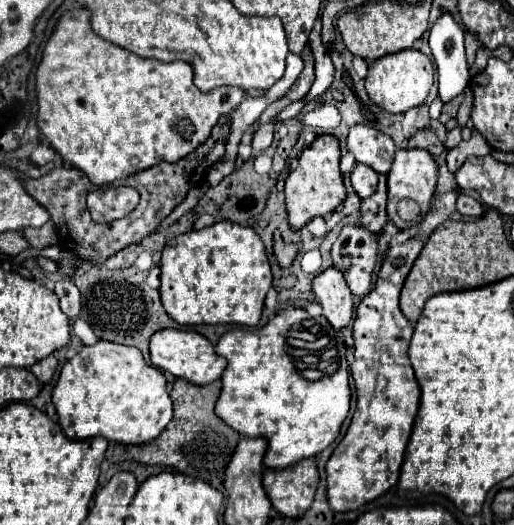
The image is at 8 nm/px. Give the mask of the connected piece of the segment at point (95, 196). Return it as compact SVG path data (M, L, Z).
M109 187L91 191L87 195L87 207L93 221L109 223L129 215L139 203L139 193L133 187Z

